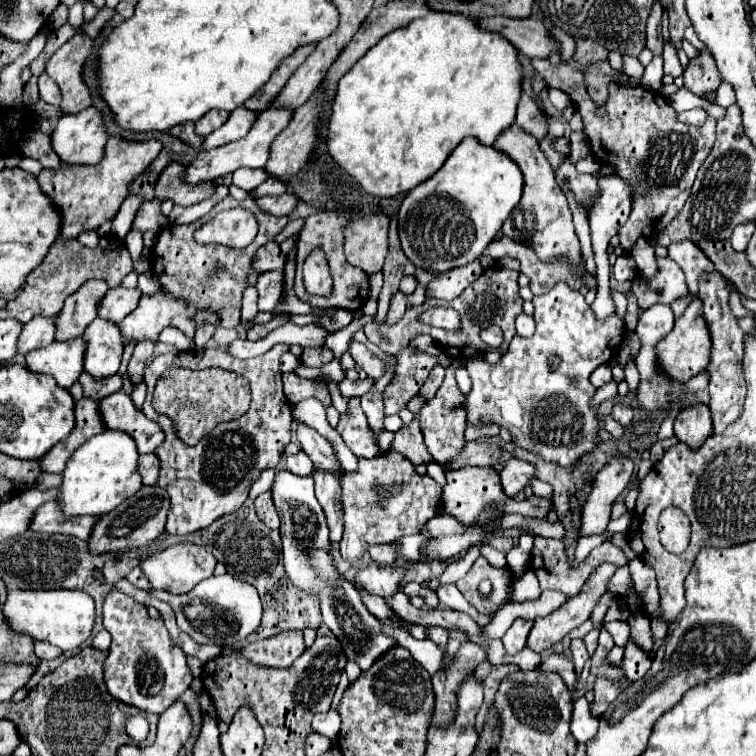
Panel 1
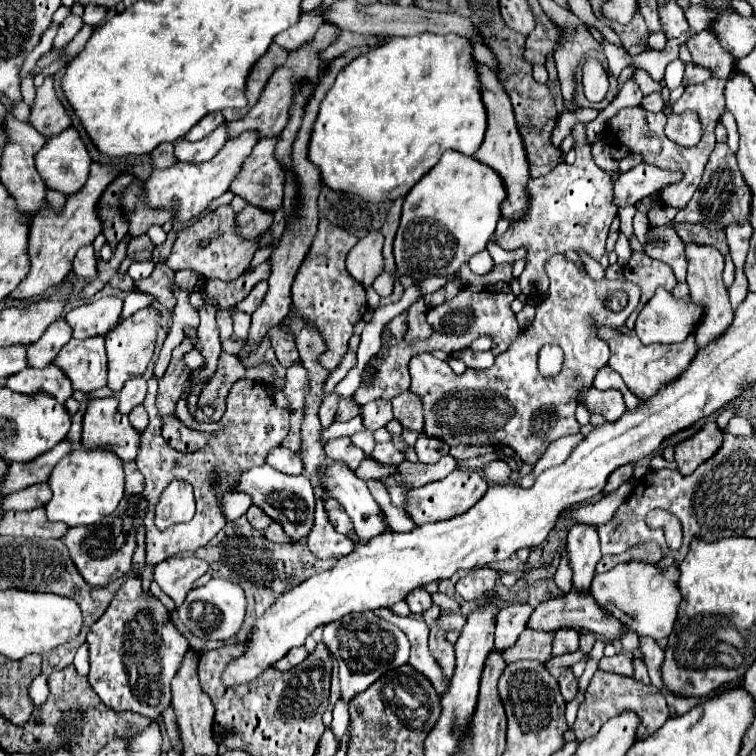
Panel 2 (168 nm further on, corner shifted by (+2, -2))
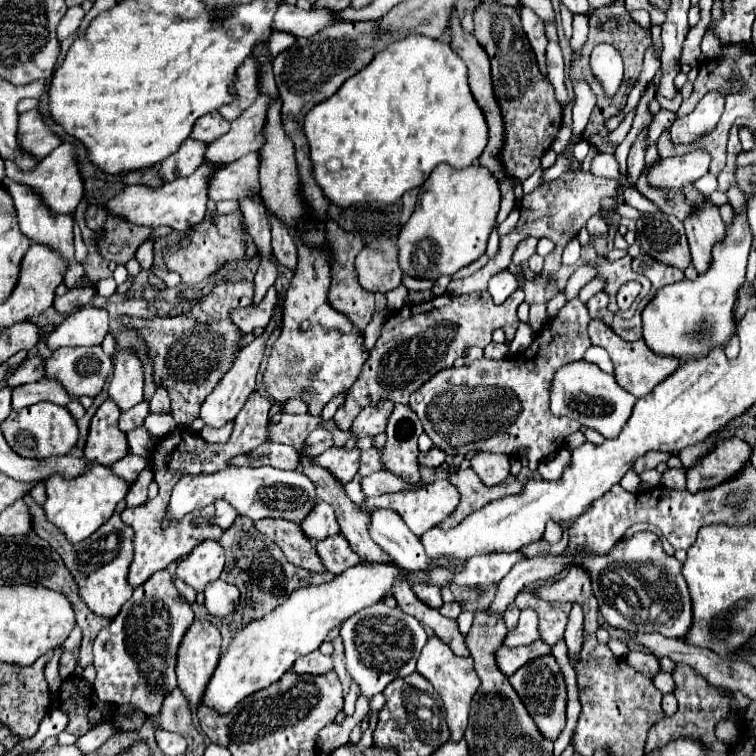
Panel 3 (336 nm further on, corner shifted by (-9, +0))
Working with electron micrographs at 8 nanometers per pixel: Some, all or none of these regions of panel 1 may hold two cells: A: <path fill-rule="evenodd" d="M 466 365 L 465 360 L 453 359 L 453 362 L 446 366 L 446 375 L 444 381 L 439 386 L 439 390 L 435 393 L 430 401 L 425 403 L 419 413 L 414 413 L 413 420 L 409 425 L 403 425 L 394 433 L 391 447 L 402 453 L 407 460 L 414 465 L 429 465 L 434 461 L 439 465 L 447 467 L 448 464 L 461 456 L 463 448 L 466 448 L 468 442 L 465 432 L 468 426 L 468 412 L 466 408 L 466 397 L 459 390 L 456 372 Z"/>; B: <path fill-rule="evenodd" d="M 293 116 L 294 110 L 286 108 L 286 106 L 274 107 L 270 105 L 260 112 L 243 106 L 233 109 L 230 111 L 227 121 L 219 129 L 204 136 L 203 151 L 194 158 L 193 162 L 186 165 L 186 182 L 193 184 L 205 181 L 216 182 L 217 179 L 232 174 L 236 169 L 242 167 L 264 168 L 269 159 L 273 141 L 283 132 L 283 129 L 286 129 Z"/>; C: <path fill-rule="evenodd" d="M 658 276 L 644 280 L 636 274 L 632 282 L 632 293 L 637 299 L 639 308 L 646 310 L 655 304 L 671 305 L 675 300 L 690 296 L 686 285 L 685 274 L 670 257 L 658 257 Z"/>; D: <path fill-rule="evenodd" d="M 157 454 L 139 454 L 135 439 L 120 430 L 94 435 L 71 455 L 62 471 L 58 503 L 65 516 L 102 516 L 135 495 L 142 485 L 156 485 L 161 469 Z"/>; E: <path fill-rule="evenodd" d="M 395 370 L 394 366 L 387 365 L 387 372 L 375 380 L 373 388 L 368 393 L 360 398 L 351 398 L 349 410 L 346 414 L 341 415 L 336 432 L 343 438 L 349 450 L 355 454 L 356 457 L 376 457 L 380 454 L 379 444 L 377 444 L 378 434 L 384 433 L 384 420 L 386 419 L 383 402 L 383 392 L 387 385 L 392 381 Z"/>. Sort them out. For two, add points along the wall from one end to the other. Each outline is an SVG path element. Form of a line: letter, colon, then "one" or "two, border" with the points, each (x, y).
A: two, border (420, 412), (419, 425), (422, 430), (424, 444), (434, 460)
B: two, border (258, 112), (252, 125), (243, 136), (220, 146), (203, 150)
C: one
D: two, border (140, 454), (138, 456), (138, 473), (142, 484)
E: two, border (360, 398), (359, 406), (366, 416), (370, 428), (377, 434)

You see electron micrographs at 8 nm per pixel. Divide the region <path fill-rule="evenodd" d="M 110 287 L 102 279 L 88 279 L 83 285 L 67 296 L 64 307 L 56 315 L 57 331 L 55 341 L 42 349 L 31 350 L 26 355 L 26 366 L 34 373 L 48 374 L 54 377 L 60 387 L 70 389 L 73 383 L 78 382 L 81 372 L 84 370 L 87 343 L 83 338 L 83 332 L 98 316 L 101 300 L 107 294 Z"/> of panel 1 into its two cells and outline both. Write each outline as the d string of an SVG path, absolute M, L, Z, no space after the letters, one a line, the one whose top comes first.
M88 279L67 296L64 307L56 315L55 340L67 341L83 336L83 332L98 316L101 300L110 287L102 279Z
M83 336L67 341L55 340L42 349L27 353L26 366L34 373L51 375L60 387L70 389L84 370L86 349Z

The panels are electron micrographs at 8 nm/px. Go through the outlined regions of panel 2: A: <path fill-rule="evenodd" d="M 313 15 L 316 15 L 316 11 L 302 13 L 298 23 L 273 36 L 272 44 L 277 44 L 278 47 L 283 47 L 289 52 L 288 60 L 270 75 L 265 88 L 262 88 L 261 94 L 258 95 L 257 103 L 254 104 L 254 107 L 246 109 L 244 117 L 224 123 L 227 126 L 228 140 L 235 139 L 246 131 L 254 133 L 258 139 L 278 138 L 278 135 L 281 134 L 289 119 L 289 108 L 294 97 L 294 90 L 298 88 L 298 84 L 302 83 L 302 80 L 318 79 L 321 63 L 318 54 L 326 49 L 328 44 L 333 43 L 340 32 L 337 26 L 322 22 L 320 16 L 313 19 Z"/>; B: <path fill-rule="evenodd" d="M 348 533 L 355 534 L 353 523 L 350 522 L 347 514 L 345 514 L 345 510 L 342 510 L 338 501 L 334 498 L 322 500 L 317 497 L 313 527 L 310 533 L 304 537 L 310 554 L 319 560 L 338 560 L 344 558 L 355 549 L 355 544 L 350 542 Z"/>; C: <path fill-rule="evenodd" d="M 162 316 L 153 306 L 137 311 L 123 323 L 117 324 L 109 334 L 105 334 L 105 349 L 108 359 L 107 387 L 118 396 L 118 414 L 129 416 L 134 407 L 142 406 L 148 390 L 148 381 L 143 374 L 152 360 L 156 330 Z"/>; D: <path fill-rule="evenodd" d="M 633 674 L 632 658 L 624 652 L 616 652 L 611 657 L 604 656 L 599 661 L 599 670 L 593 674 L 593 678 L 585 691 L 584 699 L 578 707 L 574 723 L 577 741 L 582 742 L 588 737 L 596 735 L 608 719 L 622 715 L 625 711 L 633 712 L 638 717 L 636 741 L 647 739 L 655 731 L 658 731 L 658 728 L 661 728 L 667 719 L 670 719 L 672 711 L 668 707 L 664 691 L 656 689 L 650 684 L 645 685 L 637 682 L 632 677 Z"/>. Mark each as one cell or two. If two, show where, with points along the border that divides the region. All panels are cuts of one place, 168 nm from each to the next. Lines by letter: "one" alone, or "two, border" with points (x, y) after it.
A: two, border (322, 22), (308, 42), (289, 52)
B: two, border (324, 500), (323, 508), (329, 524), (339, 533), (347, 533)
C: two, border (142, 375), (130, 378), (120, 389), (118, 395)
D: two, border (599, 670), (616, 672), (631, 677)

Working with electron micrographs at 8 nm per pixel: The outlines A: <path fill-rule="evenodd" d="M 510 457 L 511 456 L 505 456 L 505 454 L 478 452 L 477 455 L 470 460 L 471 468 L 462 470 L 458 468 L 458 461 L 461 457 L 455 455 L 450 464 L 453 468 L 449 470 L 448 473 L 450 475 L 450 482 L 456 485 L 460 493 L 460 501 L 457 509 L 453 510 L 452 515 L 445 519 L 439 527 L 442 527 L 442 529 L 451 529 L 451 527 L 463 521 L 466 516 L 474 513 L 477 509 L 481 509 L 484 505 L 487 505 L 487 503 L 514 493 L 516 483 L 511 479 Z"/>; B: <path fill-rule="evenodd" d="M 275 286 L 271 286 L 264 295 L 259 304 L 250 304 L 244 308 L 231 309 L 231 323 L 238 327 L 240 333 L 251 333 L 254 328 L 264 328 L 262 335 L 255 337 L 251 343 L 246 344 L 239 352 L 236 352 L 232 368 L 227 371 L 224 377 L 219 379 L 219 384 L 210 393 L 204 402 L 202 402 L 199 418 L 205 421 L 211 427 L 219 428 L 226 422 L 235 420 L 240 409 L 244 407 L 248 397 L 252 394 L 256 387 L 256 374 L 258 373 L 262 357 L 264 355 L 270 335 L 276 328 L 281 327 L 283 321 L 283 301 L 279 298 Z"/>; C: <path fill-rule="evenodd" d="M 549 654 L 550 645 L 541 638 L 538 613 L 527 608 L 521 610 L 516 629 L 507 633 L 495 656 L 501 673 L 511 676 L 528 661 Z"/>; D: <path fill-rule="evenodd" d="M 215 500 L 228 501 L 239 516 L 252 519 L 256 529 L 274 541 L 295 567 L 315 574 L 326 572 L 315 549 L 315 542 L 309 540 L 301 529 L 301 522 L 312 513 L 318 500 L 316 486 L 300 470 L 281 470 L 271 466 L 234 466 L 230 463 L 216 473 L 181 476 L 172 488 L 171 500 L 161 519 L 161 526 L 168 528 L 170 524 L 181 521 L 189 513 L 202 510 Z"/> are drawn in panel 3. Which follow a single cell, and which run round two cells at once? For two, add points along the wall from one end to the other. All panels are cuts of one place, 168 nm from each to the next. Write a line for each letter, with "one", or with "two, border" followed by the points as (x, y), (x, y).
A: two, border (470, 468), (488, 485), (498, 484), (510, 479)
B: two, border (278, 296), (268, 324), (264, 328)
C: two, border (541, 638), (529, 644), (517, 646), (502, 644)
D: two, border (255, 522), (264, 517), (278, 517), (300, 524)

